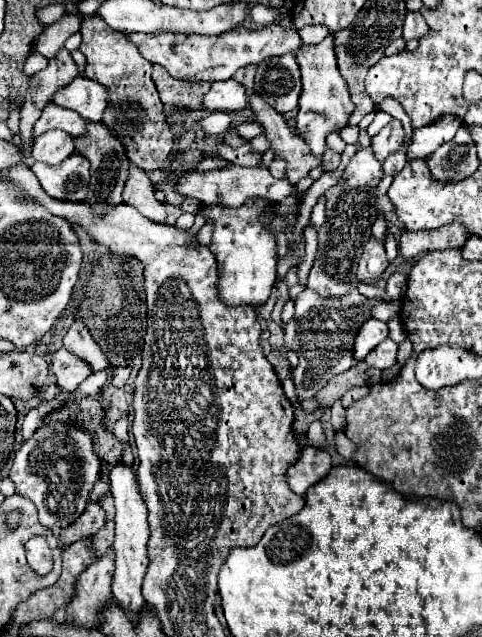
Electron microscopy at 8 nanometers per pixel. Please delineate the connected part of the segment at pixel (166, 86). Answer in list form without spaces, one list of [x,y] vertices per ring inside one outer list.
[[[153,64],[153,82],[161,94],[161,102],[165,106],[165,112],[173,112],[177,108],[203,108],[201,100],[209,82],[183,82],[173,78],[165,68],[159,64]]]

